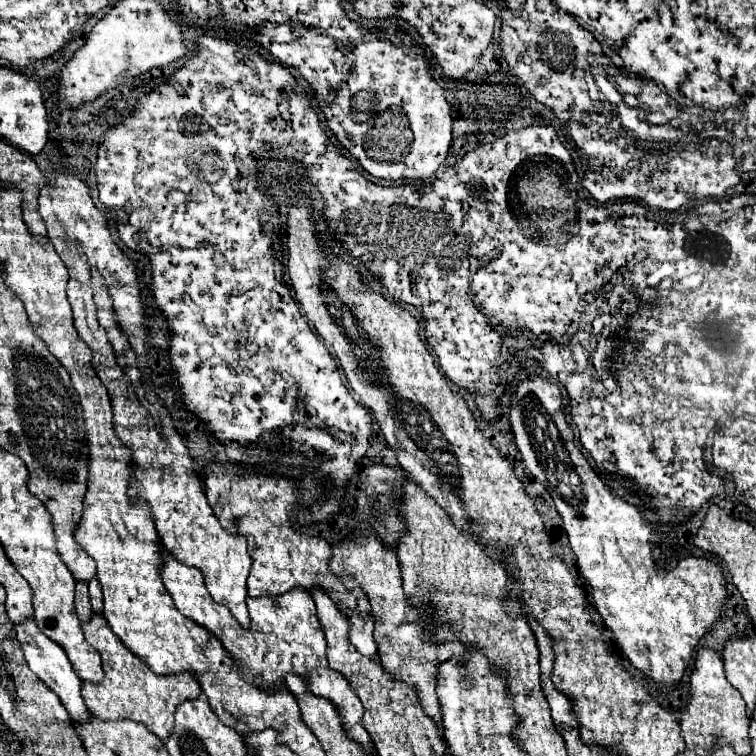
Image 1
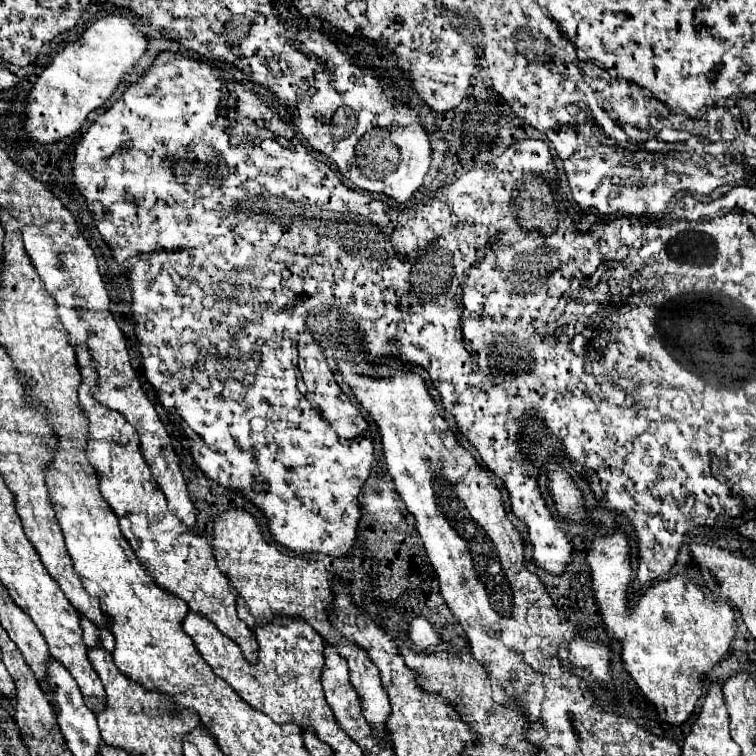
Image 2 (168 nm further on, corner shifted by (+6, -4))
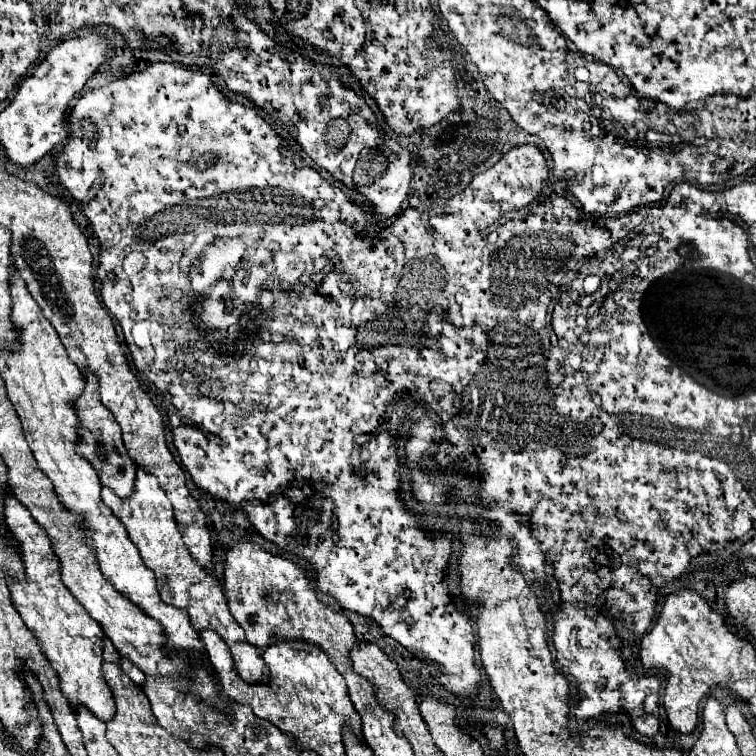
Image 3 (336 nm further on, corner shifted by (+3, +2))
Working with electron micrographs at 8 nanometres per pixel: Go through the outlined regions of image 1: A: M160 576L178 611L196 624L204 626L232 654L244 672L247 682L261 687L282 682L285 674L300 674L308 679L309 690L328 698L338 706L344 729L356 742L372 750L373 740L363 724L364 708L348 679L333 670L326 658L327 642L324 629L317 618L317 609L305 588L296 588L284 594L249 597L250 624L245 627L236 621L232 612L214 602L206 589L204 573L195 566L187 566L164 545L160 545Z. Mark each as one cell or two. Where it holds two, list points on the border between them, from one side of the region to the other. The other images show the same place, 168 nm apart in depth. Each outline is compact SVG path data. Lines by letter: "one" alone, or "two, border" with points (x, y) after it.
A: one

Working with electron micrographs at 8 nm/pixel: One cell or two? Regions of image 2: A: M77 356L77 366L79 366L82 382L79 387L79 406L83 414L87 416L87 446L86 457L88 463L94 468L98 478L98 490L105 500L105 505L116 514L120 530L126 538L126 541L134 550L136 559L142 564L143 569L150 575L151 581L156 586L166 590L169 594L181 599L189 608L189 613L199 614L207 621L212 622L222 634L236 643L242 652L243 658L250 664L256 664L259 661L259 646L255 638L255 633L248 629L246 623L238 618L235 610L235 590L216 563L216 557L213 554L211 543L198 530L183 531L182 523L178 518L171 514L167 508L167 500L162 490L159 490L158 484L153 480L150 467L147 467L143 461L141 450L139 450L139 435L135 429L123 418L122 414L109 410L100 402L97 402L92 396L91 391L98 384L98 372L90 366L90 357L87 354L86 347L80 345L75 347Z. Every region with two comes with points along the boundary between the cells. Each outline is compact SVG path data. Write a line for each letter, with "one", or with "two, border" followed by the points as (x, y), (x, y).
A: one

